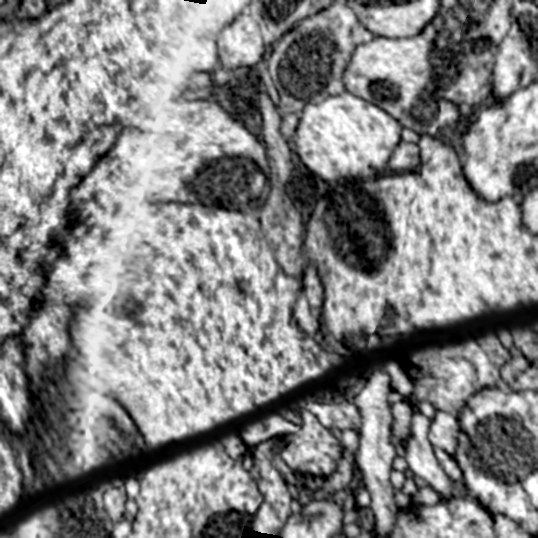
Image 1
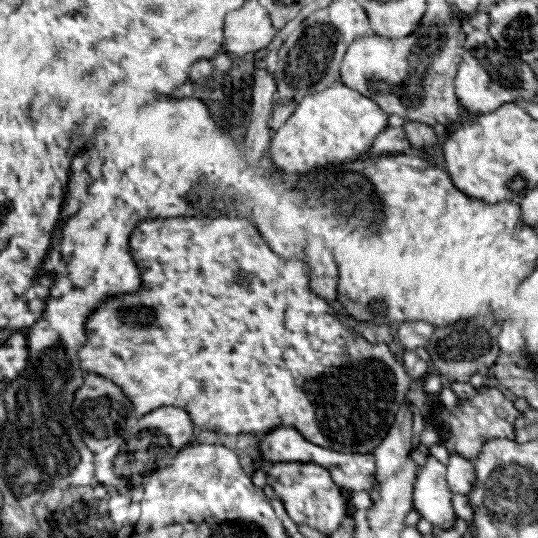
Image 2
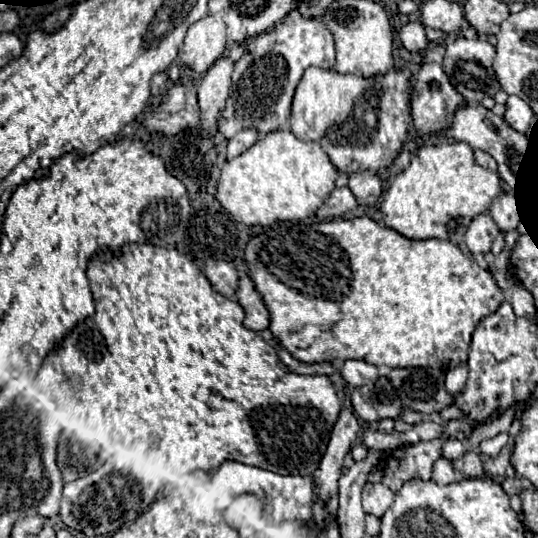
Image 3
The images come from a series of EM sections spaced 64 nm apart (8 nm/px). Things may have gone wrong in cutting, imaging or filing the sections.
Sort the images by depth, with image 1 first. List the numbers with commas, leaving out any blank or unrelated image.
1, 2, 3

